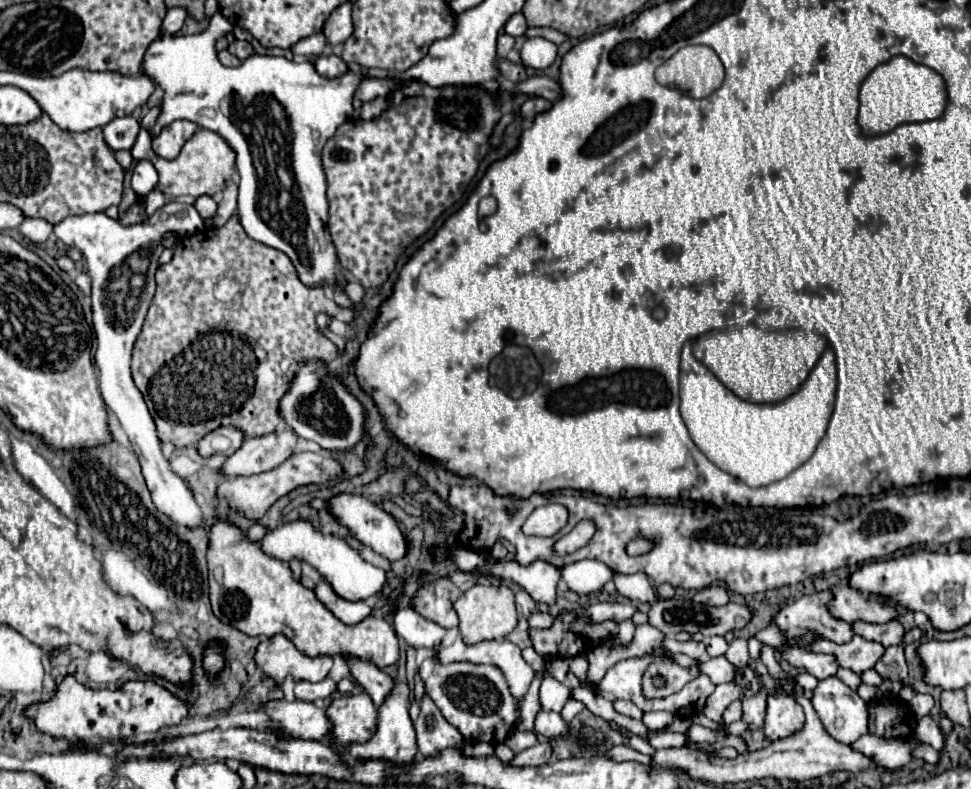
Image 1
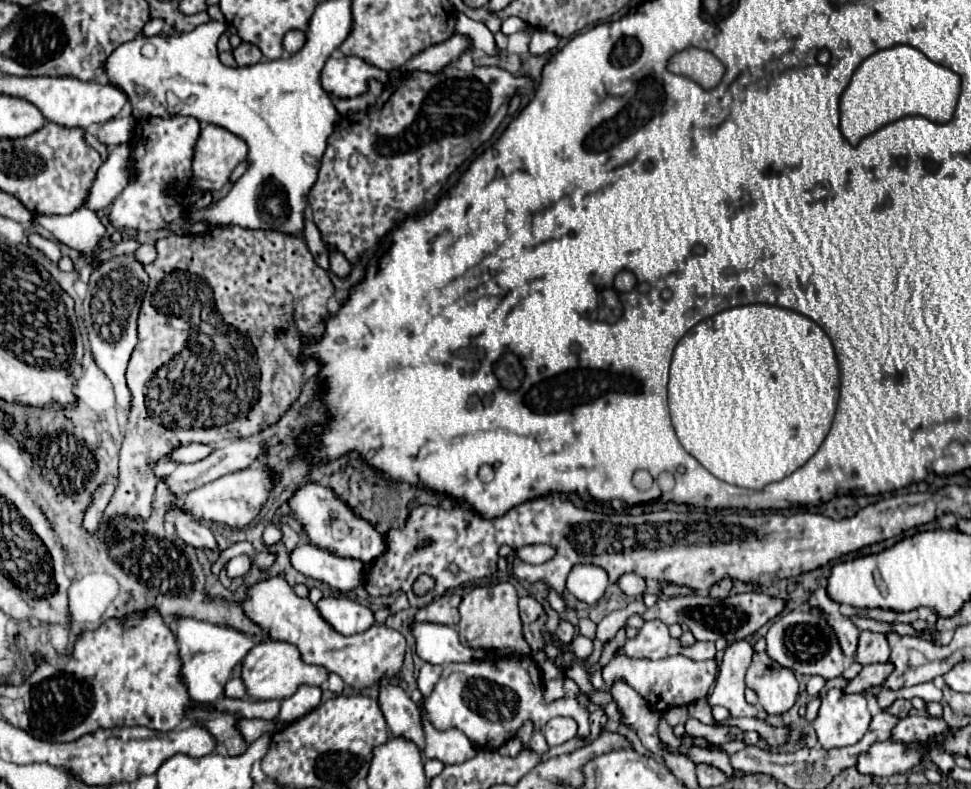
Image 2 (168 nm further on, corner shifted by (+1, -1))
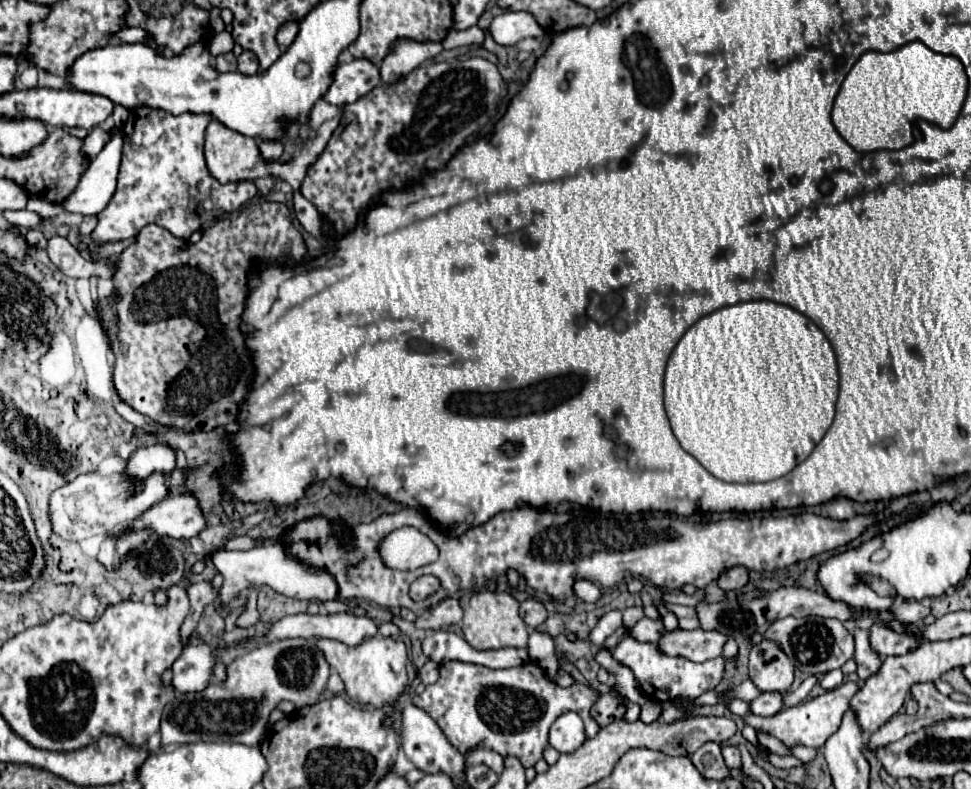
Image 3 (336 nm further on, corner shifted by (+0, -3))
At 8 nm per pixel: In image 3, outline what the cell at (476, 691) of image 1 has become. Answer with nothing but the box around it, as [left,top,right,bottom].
[413,661,601,767]

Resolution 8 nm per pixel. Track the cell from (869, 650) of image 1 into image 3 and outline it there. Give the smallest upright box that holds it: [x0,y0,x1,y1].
[871,623,927,655]

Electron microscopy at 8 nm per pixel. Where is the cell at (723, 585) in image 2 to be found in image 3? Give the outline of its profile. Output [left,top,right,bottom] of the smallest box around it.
[719,567,749,591]

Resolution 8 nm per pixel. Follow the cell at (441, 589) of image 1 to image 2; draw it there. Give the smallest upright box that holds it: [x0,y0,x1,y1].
[416,593,460,627]

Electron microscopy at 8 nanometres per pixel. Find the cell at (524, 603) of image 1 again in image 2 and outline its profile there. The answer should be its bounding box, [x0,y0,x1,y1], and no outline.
[520,597,542,623]

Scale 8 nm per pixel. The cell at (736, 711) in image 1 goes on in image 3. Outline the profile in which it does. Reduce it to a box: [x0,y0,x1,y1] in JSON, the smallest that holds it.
[751,693,785,715]

